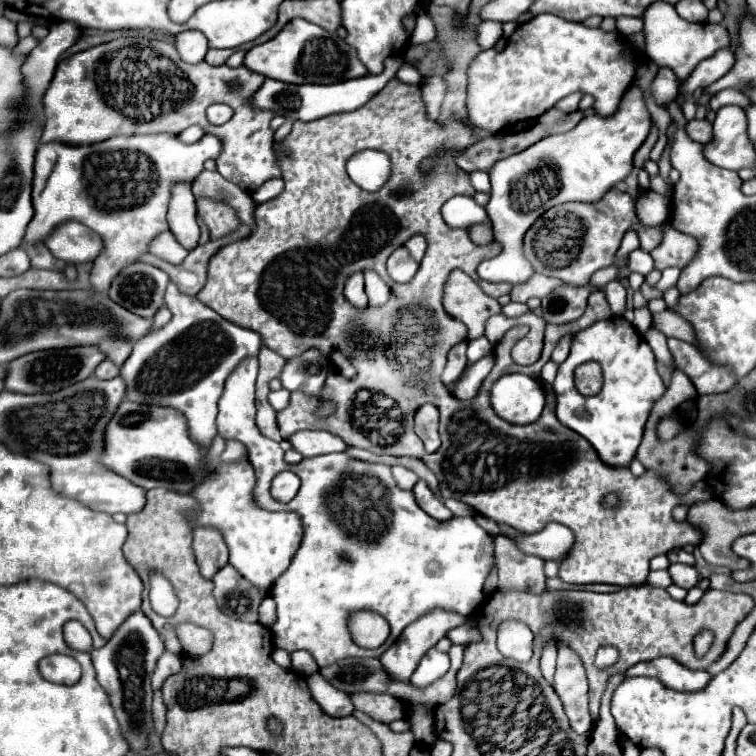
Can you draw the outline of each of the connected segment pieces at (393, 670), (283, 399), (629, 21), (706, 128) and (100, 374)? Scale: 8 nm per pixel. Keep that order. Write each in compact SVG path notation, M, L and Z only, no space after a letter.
M429 612L423 618L417 618L397 642L381 656L385 670L397 680L409 680L419 660L429 648L433 648L451 628L457 628L465 622L459 612Z
M281 388L279 392L269 392L269 404L271 404L275 410L287 408L287 404L289 404L289 392L287 392L285 388Z
M621 16L621 18L615 18L617 20L617 28L621 34L625 36L631 36L631 34L637 34L643 30L643 20L639 18L627 18L627 16Z
M693 118L691 122L687 122L685 130L687 130L687 136L689 136L693 142L699 142L699 144L707 144L707 142L711 140L711 134L713 134L711 122L707 122L707 120L697 120L697 118Z
M105 360L105 362L101 362L101 364L97 366L95 376L97 376L97 378L101 378L101 380L115 378L115 376L119 376L119 366L117 366L117 364L113 364L111 360Z

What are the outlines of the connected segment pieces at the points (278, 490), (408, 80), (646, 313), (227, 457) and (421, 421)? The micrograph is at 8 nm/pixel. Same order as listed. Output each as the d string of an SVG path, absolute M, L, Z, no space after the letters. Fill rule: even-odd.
M281 472L281 476L275 476L271 492L279 500L291 500L299 490L299 478L293 472Z
M399 68L399 72L397 72L397 78L401 80L401 82L405 82L405 84L419 84L421 82L421 74L419 74L419 70L417 68Z
M643 307L634 310L634 321L633 326L644 334L652 325L652 314L648 307Z
M227 440L225 452L219 456L221 462L239 462L247 458L247 448L241 448L239 440Z
M425 404L415 414L415 432L423 440L427 452L435 452L441 446L439 440L439 412L433 404Z

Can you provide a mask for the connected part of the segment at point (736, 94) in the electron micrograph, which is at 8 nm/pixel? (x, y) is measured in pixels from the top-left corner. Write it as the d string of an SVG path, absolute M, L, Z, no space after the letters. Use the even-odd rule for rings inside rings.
M729 88L729 90L721 90L721 92L717 92L713 98L711 98L711 110L719 110L719 108L723 108L723 106L727 106L727 104L735 104L735 106L741 106L741 108L747 108L751 102L749 102L749 98L743 94L743 92L739 92L739 90L735 90L735 88Z

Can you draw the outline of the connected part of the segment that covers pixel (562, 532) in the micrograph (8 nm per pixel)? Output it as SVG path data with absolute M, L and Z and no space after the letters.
M547 524L541 532L523 536L515 542L527 554L561 562L569 554L569 548L573 548L573 532L563 524Z

